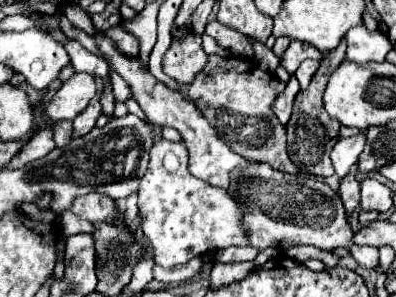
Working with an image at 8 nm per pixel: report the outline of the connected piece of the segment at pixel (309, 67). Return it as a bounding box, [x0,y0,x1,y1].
[294,59,320,89]

